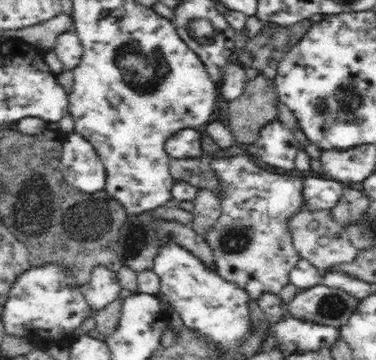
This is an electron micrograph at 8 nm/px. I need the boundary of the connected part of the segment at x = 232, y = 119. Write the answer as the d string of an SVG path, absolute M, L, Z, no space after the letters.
M259 75L249 81L238 99L228 103L228 127L244 144L258 139L261 129L277 117L279 96L273 78Z

